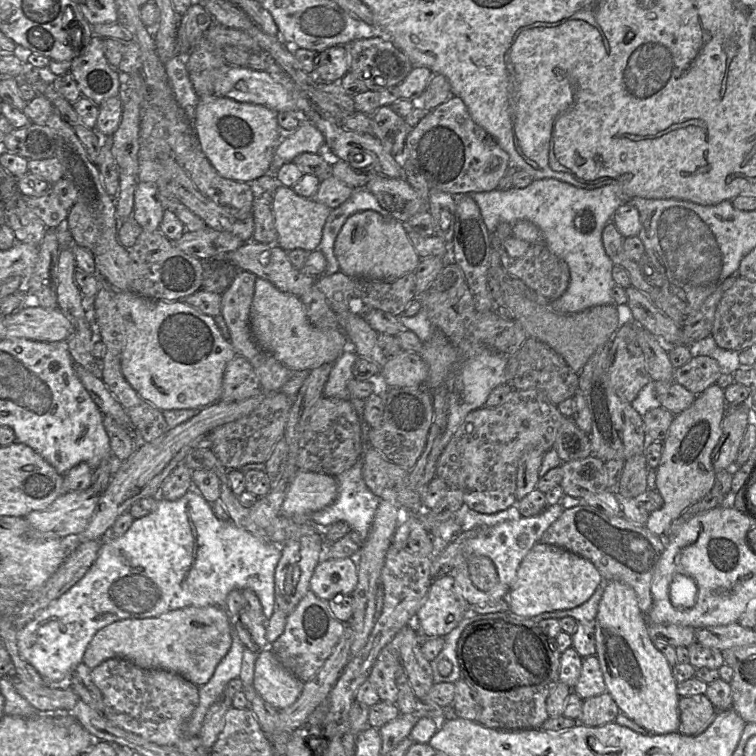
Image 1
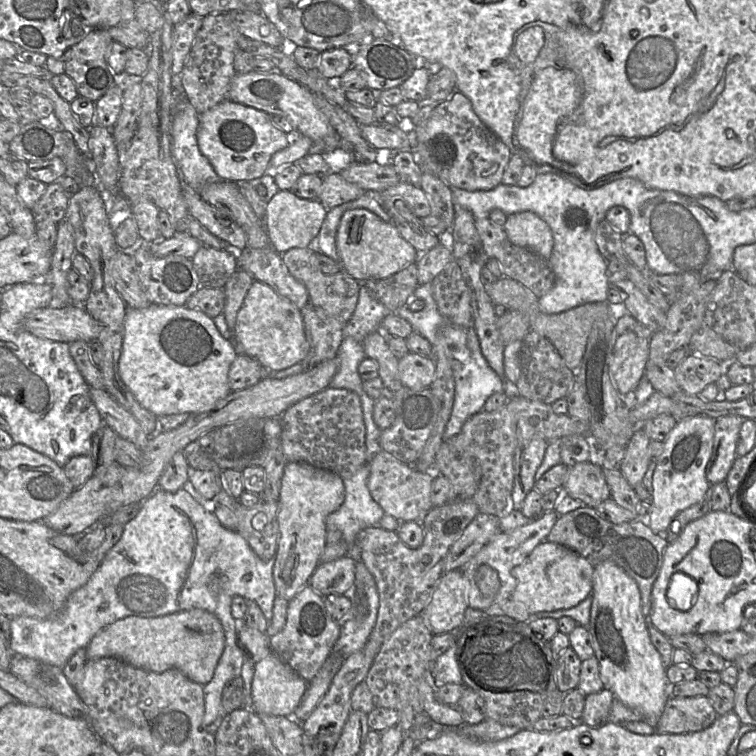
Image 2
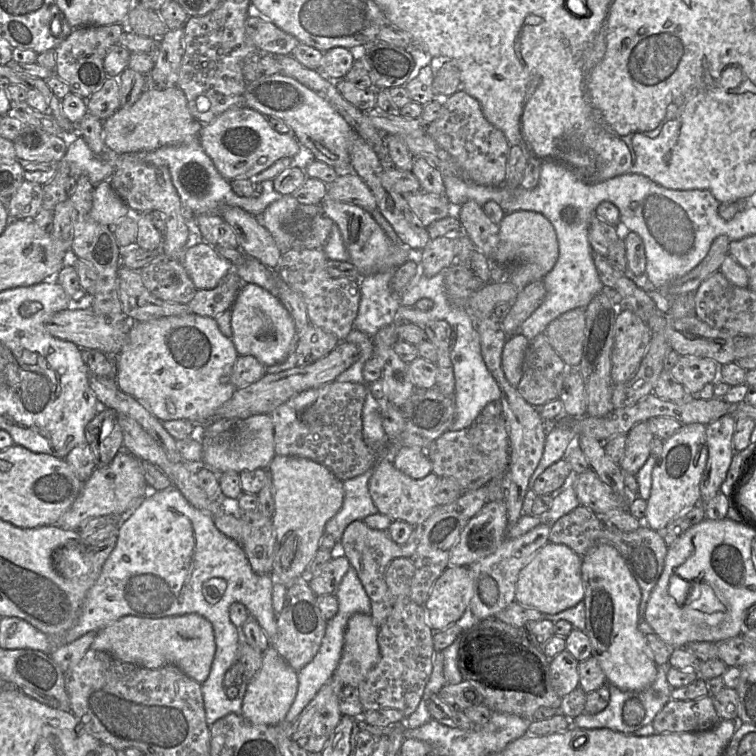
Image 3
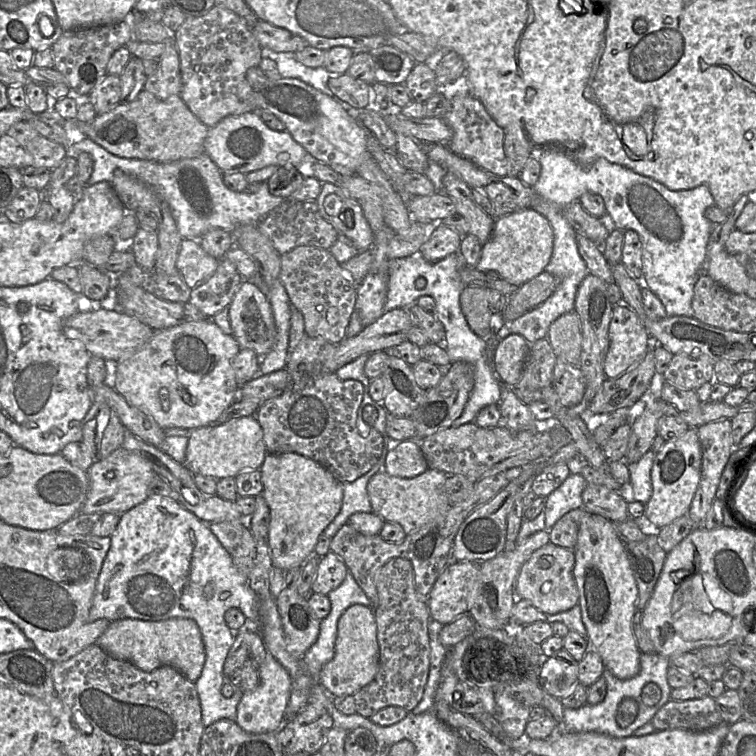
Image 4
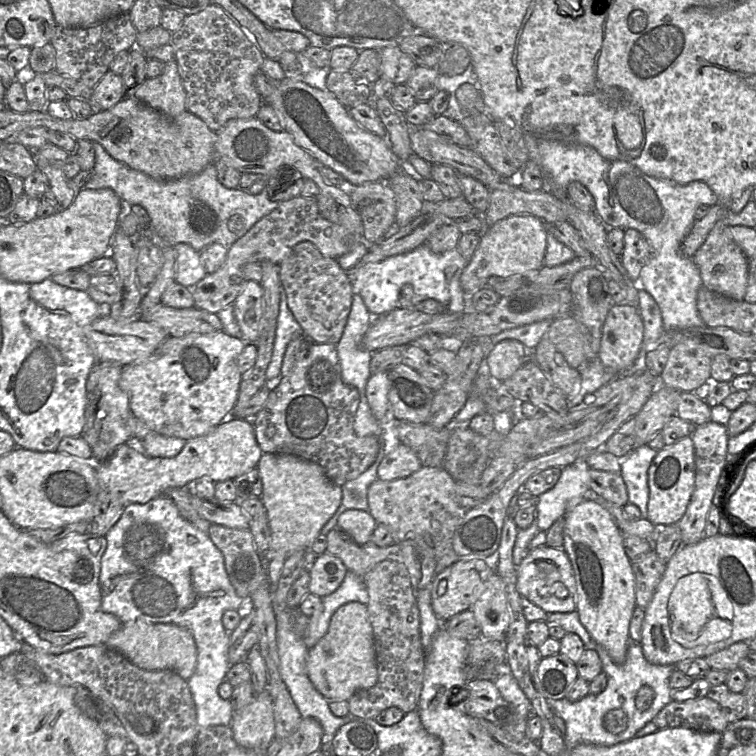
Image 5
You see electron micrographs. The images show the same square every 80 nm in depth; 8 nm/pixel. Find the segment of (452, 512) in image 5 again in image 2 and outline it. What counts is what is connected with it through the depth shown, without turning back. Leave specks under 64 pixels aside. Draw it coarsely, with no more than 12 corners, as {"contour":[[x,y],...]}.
{"contour":[[386,451],[369,462],[367,487],[383,511],[421,522],[433,508],[434,472]]}

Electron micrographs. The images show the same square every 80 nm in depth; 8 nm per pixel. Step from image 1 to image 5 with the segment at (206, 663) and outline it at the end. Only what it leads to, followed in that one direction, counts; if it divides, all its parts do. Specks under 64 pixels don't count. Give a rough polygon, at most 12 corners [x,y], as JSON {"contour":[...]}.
{"contour":[[125,623],[105,646],[140,669],[186,681],[197,665],[192,632]]}

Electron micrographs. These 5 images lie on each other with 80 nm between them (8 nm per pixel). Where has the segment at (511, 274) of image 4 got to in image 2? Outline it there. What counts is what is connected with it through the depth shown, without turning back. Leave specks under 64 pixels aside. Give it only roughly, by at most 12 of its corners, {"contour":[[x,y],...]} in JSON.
{"contour":[[534,212],[507,216],[509,240],[549,260],[550,226]]}

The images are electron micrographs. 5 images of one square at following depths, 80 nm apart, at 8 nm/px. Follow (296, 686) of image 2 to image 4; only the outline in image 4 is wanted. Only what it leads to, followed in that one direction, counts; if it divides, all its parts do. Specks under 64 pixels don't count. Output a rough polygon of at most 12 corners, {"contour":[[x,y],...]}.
{"contour":[[267,652],[259,684],[243,692],[236,723],[246,732],[277,732],[293,678]]}

